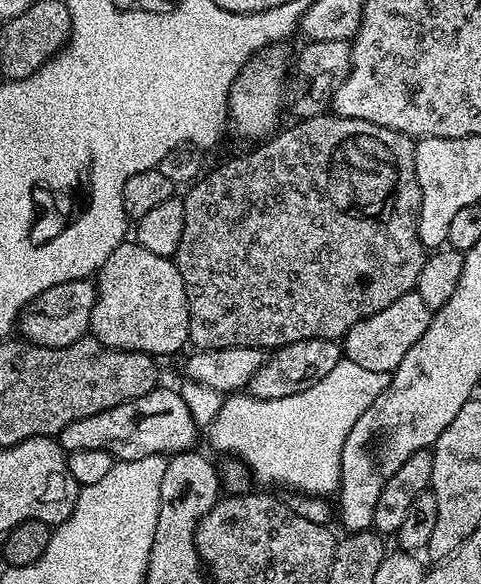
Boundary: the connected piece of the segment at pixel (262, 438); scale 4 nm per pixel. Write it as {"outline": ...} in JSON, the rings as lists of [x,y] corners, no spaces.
{"outline":[[[343,358],[342,362],[312,385],[312,389],[304,389],[304,393],[296,393],[292,397],[279,399],[255,399],[249,393],[238,393],[234,399],[234,428],[222,439],[222,447],[226,451],[235,451],[237,458],[249,469],[251,476],[262,483],[279,483],[282,487],[291,487],[294,491],[303,491],[306,495],[333,496],[340,481],[340,457],[344,449],[344,441],[348,433],[352,433],[352,425],[384,393],[390,383],[391,373],[372,373],[372,369],[363,369],[352,361]]]}

